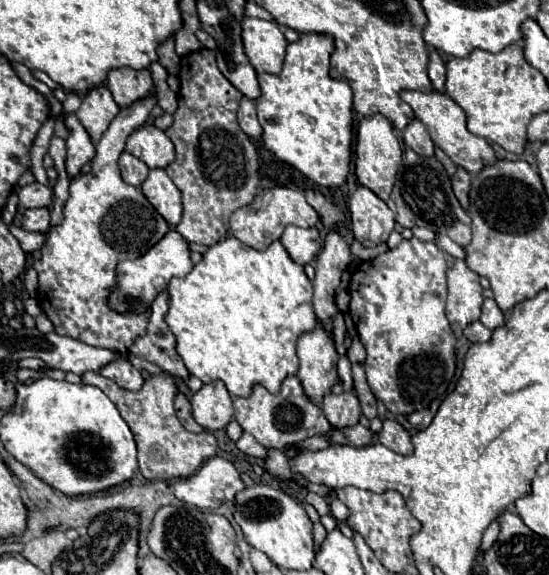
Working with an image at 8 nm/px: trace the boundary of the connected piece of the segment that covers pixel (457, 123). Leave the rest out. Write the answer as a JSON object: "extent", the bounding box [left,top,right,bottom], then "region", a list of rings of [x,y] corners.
{"extent":[401,90,497,174],"region":[[[403,90],[401,92],[401,98],[413,108],[415,116],[425,124],[431,140],[435,146],[439,146],[457,166],[465,168],[467,172],[471,174],[477,174],[481,172],[485,166],[491,166],[497,158],[495,158],[495,152],[491,148],[491,144],[481,138],[481,136],[475,136],[467,130],[465,126],[465,112],[463,108],[451,100],[447,94],[441,94],[437,90],[431,90],[431,92],[419,92],[419,90]]]}

